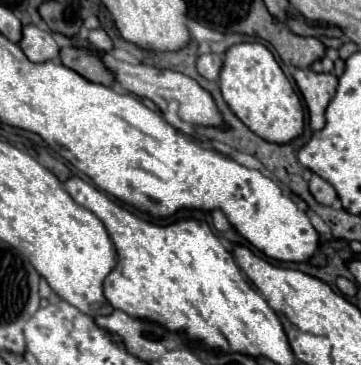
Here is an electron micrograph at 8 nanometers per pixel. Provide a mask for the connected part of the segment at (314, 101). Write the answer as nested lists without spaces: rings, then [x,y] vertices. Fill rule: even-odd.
[[[310,68],[304,70],[296,70],[294,74],[296,86],[302,92],[308,112],[310,112],[310,128],[312,130],[322,130],[326,124],[326,108],[328,102],[332,100],[334,92],[336,92],[336,84],[338,78],[334,74],[318,74],[312,72]]]

